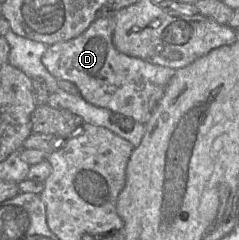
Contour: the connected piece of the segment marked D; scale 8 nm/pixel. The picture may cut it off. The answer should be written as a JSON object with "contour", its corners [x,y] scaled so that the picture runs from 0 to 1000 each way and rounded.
{"contour":[[[477,67],[406,71],[326,154],[201,192],[172,254],[213,313],[310,346],[377,433],[611,517],[736,292],[502,221],[473,183]]]}

